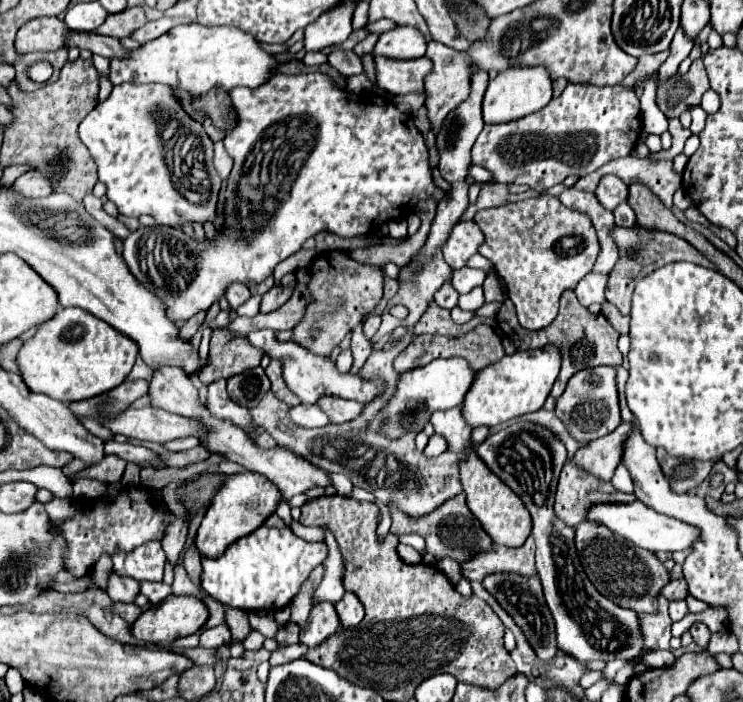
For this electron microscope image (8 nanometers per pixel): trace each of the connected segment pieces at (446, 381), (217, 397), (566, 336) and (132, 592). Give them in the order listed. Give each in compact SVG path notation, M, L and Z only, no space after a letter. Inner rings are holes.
M438 358L422 368L414 368L414 370L404 372L398 382L398 390L396 390L394 400L390 400L388 408L384 410L384 414L386 414L384 426L380 426L378 420L374 420L370 430L384 430L390 438L398 438L406 430L420 432L424 428L424 424L430 420L432 412L448 410L448 408L462 404L476 374L478 372L470 368L468 360L462 360L462 358L448 358L448 360Z
M218 380L208 386L208 410L222 420L232 420L240 428L250 424L248 410L234 404L226 394L226 380Z
M566 290L560 298L560 312L556 316L556 320L538 330L538 332L530 332L530 330L524 330L518 320L516 320L516 314L514 314L514 304L512 300L504 300L502 302L502 308L496 316L502 332L512 340L516 342L516 348L518 350L532 350L532 348L542 348L546 344L554 344L560 348L562 352L562 370L560 370L560 376L552 388L552 396L554 398L560 398L560 394L564 392L566 388L566 382L580 370L584 368L596 368L596 366L620 366L622 364L622 354L616 346L620 334L612 328L612 324L602 316L602 314L592 314L588 308L584 308L576 294L572 290Z
M110 574L110 580L108 580L108 596L112 598L112 602L132 604L138 594L140 594L140 584L136 580Z

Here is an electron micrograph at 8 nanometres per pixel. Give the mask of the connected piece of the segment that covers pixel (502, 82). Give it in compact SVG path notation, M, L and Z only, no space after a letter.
M542 66L508 68L508 70L498 72L498 76L488 82L484 102L482 102L484 122L500 124L500 122L518 120L522 116L528 116L544 108L550 100L552 100L552 78L550 78L550 72L546 72L546 68Z

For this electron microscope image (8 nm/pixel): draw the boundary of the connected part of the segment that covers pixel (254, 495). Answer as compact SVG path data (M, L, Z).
M242 472L226 476L226 484L218 490L218 496L214 496L200 528L196 534L196 548L206 558L218 558L224 554L224 550L236 542L242 536L248 536L252 530L260 528L266 518L270 518L278 504L282 500L282 494L266 476L258 476L256 472Z

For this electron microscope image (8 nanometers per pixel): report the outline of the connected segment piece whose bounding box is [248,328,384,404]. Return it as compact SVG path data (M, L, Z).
M268 328L258 330L258 332L250 332L248 340L250 340L252 346L264 350L270 358L282 360L286 386L302 402L314 404L322 396L338 396L338 398L344 398L344 400L356 400L356 402L362 402L362 404L370 404L374 398L378 398L384 392L382 380L366 380L360 374L352 374L352 372L342 374L342 372L336 370L330 356L318 356L318 354L310 352L308 348L300 348L300 344L294 344L294 342L278 342L274 338L274 332L268 330Z

